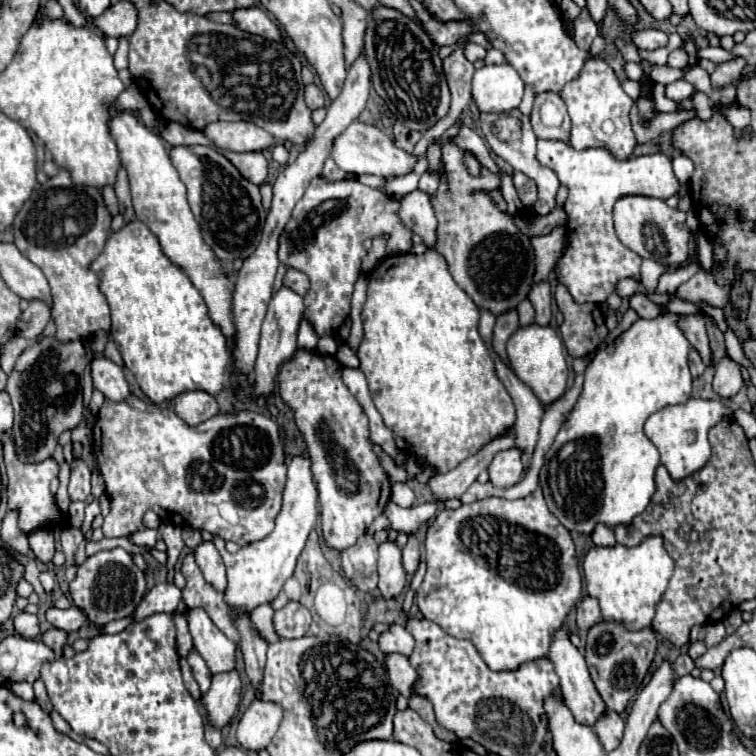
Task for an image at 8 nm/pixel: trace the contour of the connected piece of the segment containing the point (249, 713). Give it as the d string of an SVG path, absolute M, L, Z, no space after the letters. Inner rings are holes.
M254 699L240 719L236 739L244 749L266 749L268 741L276 735L282 721L282 707Z

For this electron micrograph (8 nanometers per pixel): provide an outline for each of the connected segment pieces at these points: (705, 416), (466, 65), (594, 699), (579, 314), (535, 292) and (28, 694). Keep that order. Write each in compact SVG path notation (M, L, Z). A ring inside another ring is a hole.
M690 397L686 403L668 405L662 411L650 415L644 425L644 433L660 451L660 461L668 469L672 479L684 479L700 471L706 465L706 461L710 459L708 429L730 413L732 411L720 401L706 401L706 399Z
M475 32L466 41L462 41L452 55L448 55L444 59L444 75L450 87L450 95L452 95L452 105L450 105L450 113L440 119L428 133L424 133L424 137L418 141L418 145L414 147L414 155L424 155L426 147L432 143L432 139L440 137L450 125L454 125L462 113L462 109L468 105L468 101L472 99L472 75L474 75L474 65L464 57L464 47L469 42L474 42L488 49L492 46L483 33Z
M560 629L554 633L554 641L552 641L552 647L550 647L550 655L548 659L554 663L556 667L556 673L560 677L560 687L562 687L562 695L564 695L564 703L568 705L568 709L572 711L574 719L582 725L594 725L600 717L604 717L606 713L606 705L602 701L602 697L598 695L592 679L590 679L590 673L588 673L588 667L586 667L586 661L584 661L584 655L570 643L568 639L568 629Z
M564 285L556 287L554 297L560 313L564 315L564 323L560 325L560 335L570 357L588 355L604 341L608 333L602 309L598 305L588 305L588 303L580 305L572 301L572 295Z
M538 283L532 287L532 291L528 293L528 299L532 301L534 309L536 309L536 323L538 325L548 325L550 323L550 305L552 305L552 289L550 283Z
M6 681L4 687L8 687L16 697L20 699L26 699L26 701L34 701L34 691L32 691L32 685L30 683L16 683L16 681Z

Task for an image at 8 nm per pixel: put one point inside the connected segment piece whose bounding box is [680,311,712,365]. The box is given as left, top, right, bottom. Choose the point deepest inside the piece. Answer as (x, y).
(694, 326)

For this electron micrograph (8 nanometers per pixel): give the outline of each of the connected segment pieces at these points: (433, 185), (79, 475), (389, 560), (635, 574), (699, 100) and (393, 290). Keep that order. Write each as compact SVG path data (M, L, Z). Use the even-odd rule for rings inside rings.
M426 171L426 173L420 177L418 189L420 189L420 191L424 191L428 197L432 197L432 193L436 193L436 189L438 189L438 181L436 181L436 175Z
M74 443L74 457L68 493L72 501L84 501L90 495L90 469L80 457L80 443Z
M386 541L380 545L380 559L378 559L378 591L386 599L398 597L406 587L406 571L402 567L402 551L396 543Z
M648 537L638 547L594 547L584 557L586 591L600 601L604 621L620 621L626 629L650 627L656 605L662 599L674 571L674 561L664 549L660 537Z
M698 91L692 98L693 103L697 111L697 116L703 121L708 121L712 117L712 104L710 98L700 91Z
M428 249L426 253L422 255L412 255L412 253L406 253L406 255L392 255L392 257L386 257L372 273L370 273L370 279L368 279L368 299L366 299L366 305L362 309L362 323L364 323L364 337L362 337L362 343L360 343L360 349L358 349L358 359L360 359L360 369L362 373L366 375L368 379L368 385L370 385L370 395L374 399L374 405L378 409L378 413L382 415L384 419L384 425L392 431L394 439L396 439L396 447L408 455L418 455L418 457L424 457L426 463L434 469L434 473L446 473L450 469L454 469L456 465L460 465L460 461L476 455L488 441L504 435L508 429L514 427L514 421L516 421L516 411L514 411L514 405L512 405L512 399L508 395L508 391L504 389L502 381L498 379L498 375L494 373L494 361L490 357L490 351L486 347L486 343L482 341L480 333L478 333L478 307L474 305L474 301L464 293L464 289L460 289L456 285L456 281L452 279L452 275L448 273L448 265L444 261L444 257L434 251L434 249Z

